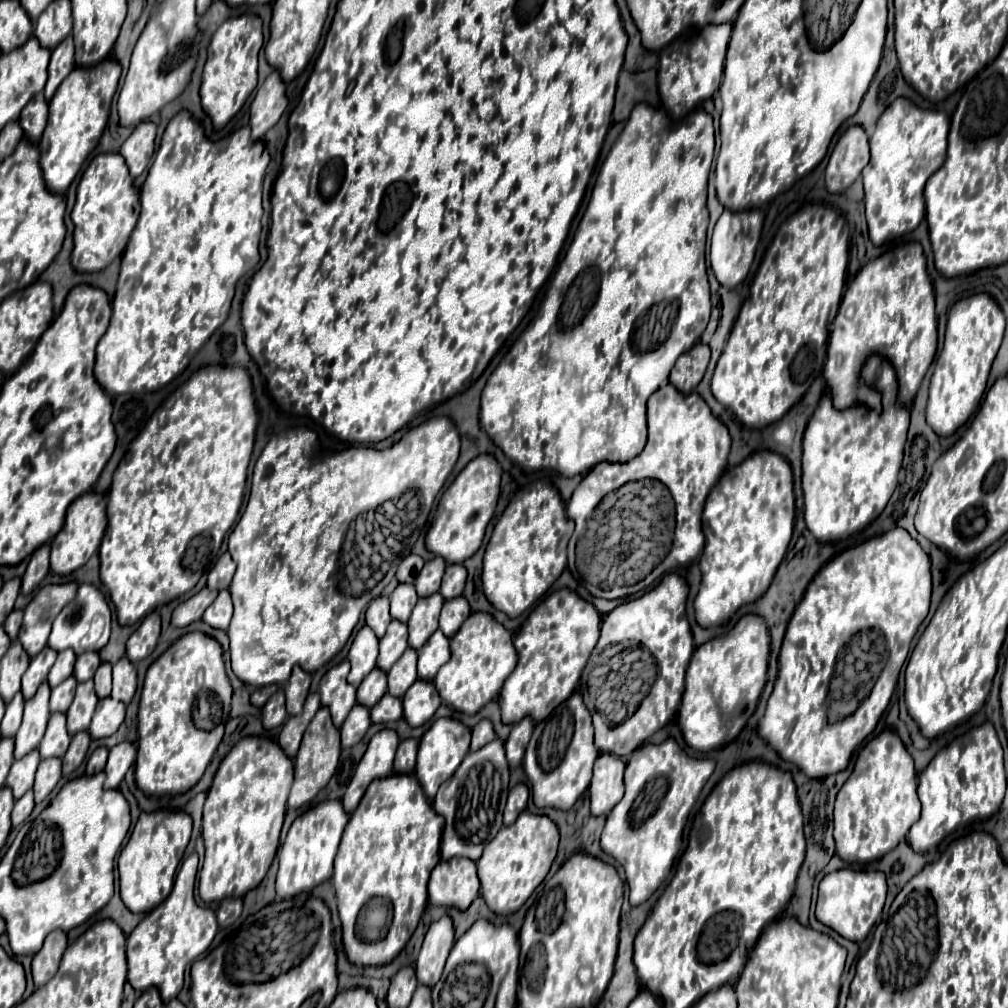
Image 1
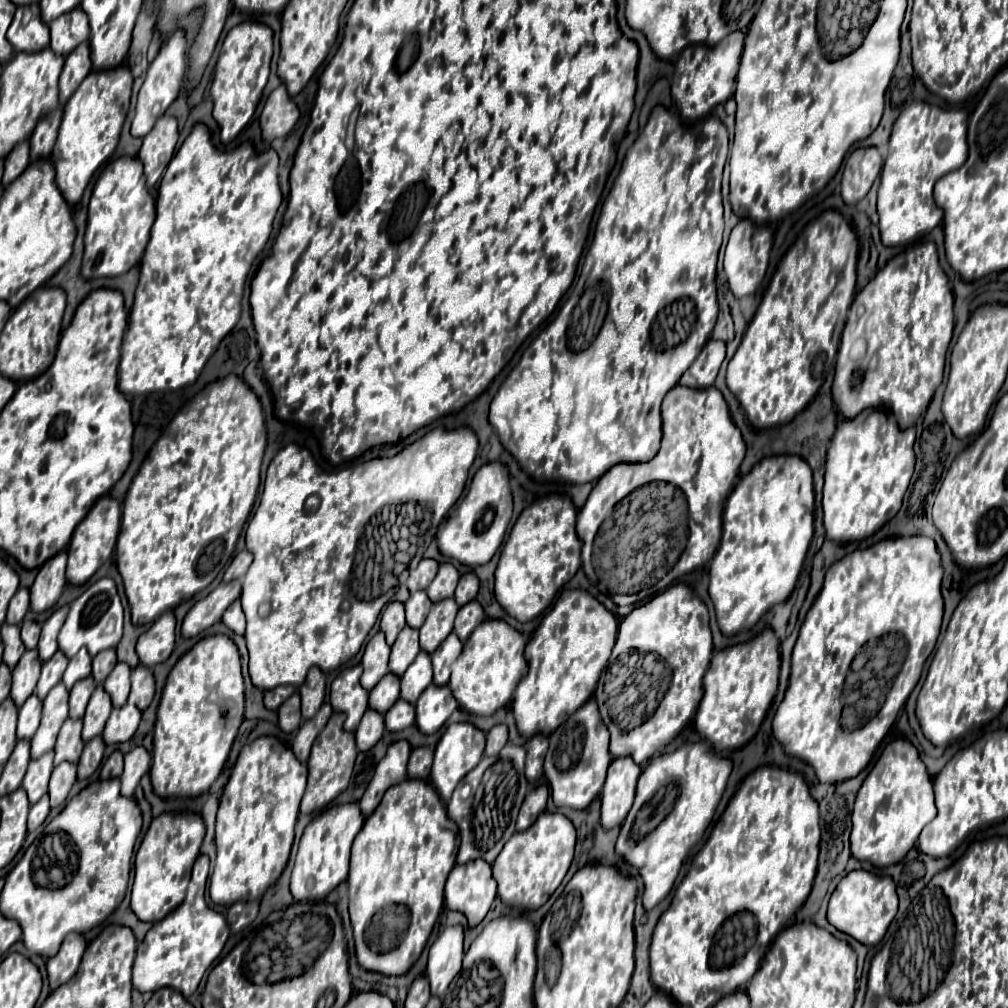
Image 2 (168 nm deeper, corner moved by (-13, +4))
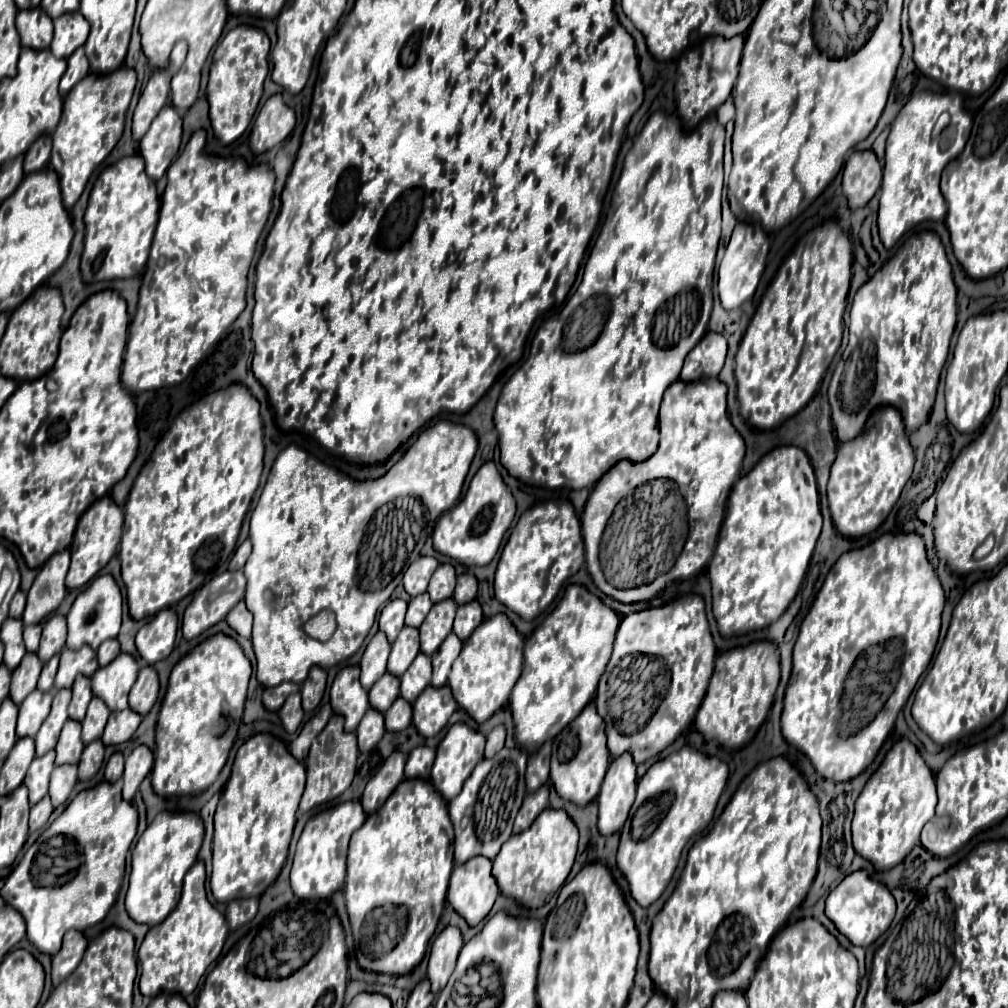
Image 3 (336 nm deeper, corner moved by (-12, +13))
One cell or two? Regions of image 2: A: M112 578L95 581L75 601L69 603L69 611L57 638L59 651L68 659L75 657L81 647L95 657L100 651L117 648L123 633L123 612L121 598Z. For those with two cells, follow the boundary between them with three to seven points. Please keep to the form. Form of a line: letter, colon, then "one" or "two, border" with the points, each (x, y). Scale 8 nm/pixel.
A: one

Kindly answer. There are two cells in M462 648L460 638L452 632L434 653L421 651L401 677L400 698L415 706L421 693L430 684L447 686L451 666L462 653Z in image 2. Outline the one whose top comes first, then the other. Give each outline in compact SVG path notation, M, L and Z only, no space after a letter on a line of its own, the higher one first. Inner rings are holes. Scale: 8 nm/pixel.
M454 632L446 637L445 642L431 654L433 665L433 684L447 686L451 677L451 666L462 653L463 644Z
M421 651L401 677L400 698L415 706L430 684L433 684L431 654Z

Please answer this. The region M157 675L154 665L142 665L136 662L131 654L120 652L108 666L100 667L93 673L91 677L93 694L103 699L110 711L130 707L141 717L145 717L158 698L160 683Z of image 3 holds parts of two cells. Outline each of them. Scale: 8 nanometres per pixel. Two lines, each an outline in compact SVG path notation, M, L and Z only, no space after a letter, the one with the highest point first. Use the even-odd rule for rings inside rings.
M120 652L108 666L100 667L93 673L91 680L94 696L103 699L110 711L127 708L128 694L137 680L141 665L131 654Z
M141 665L137 680L128 694L128 707L145 717L156 703L160 683L154 665Z

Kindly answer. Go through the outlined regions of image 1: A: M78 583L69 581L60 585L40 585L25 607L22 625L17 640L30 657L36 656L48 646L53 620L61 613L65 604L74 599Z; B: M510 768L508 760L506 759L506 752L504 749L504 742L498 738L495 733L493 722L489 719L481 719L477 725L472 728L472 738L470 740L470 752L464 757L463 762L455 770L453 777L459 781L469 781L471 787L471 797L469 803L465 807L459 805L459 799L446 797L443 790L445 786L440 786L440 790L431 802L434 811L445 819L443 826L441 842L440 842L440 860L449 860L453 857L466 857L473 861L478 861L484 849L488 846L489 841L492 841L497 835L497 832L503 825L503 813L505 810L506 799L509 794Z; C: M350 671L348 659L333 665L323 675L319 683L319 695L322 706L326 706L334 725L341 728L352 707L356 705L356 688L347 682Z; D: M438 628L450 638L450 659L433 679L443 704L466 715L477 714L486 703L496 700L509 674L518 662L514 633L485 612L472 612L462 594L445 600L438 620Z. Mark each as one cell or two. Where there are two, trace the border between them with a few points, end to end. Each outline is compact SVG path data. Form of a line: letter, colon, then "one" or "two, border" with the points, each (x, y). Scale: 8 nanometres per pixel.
A: one
B: two, border (497, 738), (476, 750), (470, 751)
C: one
D: two, border (472, 612), (463, 621), (452, 638)

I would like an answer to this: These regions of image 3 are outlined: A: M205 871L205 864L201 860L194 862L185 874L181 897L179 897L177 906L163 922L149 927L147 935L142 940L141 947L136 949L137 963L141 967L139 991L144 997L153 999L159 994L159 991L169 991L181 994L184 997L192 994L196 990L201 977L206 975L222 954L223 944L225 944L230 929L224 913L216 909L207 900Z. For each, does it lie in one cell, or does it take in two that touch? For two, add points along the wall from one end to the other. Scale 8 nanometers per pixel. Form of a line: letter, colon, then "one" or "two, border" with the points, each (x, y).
A: one

